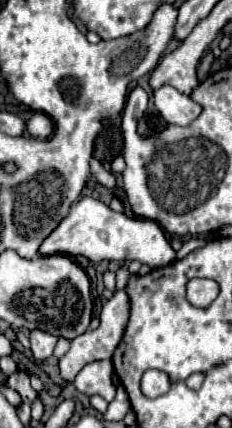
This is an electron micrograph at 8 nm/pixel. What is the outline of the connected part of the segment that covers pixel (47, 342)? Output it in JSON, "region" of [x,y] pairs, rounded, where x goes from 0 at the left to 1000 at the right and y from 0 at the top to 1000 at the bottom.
{"region":[[[134,776],[125,794],[134,794],[142,836],[168,841],[168,846],[185,846],[185,841],[203,841],[228,827],[228,813],[237,813],[250,790],[211,785],[203,776]]]}

